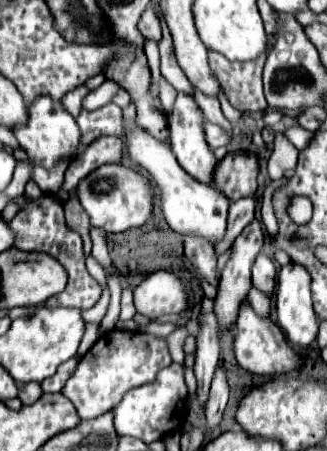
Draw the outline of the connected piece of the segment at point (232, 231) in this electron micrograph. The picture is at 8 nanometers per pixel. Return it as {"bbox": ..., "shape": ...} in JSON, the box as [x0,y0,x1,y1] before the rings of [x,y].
{"bbox":[215,199,255,255],"shape":[[[239,199],[229,205],[229,219],[227,219],[227,231],[221,241],[215,243],[215,255],[223,255],[231,249],[233,241],[241,235],[241,231],[249,225],[249,221],[255,217],[255,201],[253,199]]]}

